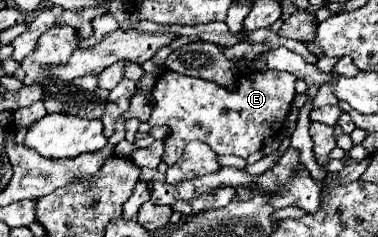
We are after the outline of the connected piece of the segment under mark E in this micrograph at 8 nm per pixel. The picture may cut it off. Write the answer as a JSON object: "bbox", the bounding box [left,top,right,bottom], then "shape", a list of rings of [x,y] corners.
{"bbox":[150,71,296,165],"shape":[[[164,71],[156,85],[154,85],[154,111],[150,117],[150,125],[166,125],[170,129],[168,137],[164,139],[164,155],[162,159],[172,165],[182,157],[184,145],[192,139],[204,141],[208,147],[212,147],[212,151],[220,153],[220,155],[236,155],[236,157],[248,157],[256,151],[262,149],[264,141],[268,137],[276,137],[278,131],[284,127],[286,115],[290,111],[292,99],[294,99],[294,83],[296,77],[292,77],[290,73],[282,73],[282,71],[254,71],[254,73],[244,73],[238,83],[232,89],[224,89],[218,83],[212,81],[204,81],[204,79],[196,79],[196,77],[186,77],[174,71]]]}

